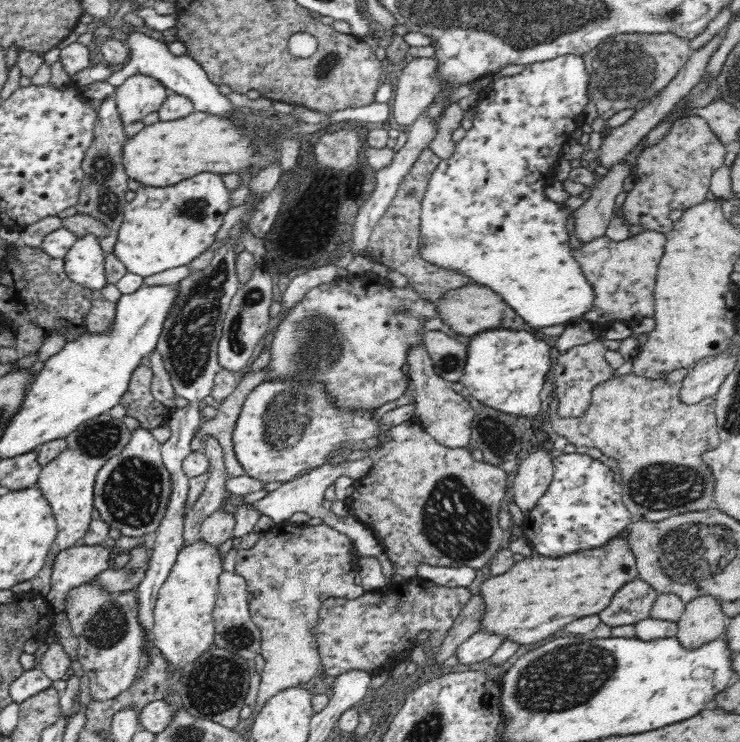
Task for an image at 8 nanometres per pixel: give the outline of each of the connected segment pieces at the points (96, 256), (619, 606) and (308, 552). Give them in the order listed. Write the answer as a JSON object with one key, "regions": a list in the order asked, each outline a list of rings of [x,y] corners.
{"regions":[[[[94,234],[78,238],[64,259],[64,272],[77,289],[86,287],[92,291],[100,291],[107,285],[104,250]]],[[[636,578],[617,590],[609,606],[598,615],[611,628],[624,624],[635,625],[650,616],[658,595],[650,583]]],[[[290,524],[284,528],[276,528],[272,538],[272,530],[259,538],[250,549],[238,549],[235,556],[234,573],[242,575],[247,582],[248,603],[250,616],[261,632],[261,654],[265,660],[265,666],[261,672],[256,704],[252,715],[264,706],[264,703],[277,692],[291,686],[303,685],[311,681],[322,671],[323,664],[319,655],[316,625],[319,610],[327,600],[360,598],[364,589],[356,584],[356,575],[359,563],[353,542],[350,537],[331,526],[320,524],[312,526],[304,524],[292,534]]]]}

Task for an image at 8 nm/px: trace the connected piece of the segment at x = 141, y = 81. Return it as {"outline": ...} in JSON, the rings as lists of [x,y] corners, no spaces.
{"outline":[[[133,74],[125,78],[125,81],[117,86],[114,92],[114,99],[123,125],[134,124],[138,120],[143,120],[147,114],[158,111],[168,94],[167,88],[156,77]]]}

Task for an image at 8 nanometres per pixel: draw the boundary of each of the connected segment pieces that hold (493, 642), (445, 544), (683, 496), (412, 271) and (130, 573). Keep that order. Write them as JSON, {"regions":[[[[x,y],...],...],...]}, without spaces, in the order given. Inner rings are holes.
{"regions":[[[[478,631],[462,642],[454,654],[459,659],[459,663],[477,663],[490,658],[504,641],[504,635],[500,633]]],[[[415,417],[392,427],[387,435],[389,436],[389,441],[382,443],[379,449],[371,453],[372,469],[368,474],[356,480],[350,498],[346,498],[344,502],[349,507],[350,514],[374,531],[376,540],[380,541],[384,549],[386,549],[386,555],[388,555],[388,558],[392,561],[395,571],[401,574],[405,579],[409,579],[417,576],[416,567],[422,563],[426,563],[430,566],[446,566],[452,568],[469,566],[475,569],[480,569],[486,566],[486,564],[490,564],[489,570],[491,576],[504,574],[507,570],[510,570],[510,568],[515,565],[514,558],[512,557],[513,553],[510,549],[505,547],[506,532],[502,530],[498,523],[500,504],[502,504],[502,500],[504,500],[504,496],[506,496],[506,486],[508,486],[506,482],[509,481],[506,479],[506,471],[504,471],[502,467],[497,467],[485,461],[477,462],[466,446],[459,449],[450,449],[441,445],[421,427]]],[[[629,373],[611,377],[601,382],[592,392],[592,403],[582,416],[562,418],[558,416],[558,399],[549,404],[547,412],[553,430],[567,438],[568,443],[600,449],[608,457],[616,459],[620,468],[622,498],[633,521],[658,522],[675,514],[710,509],[714,500],[714,478],[708,465],[702,460],[707,450],[718,442],[715,413],[716,398],[709,397],[692,405],[680,403],[682,382],[667,384],[666,380],[652,380]]],[[[430,147],[420,151],[411,169],[404,175],[387,210],[384,211],[384,214],[374,225],[366,248],[366,252],[370,257],[373,257],[377,262],[386,264],[390,270],[395,269],[406,275],[408,283],[416,289],[416,293],[435,303],[442,298],[444,292],[462,288],[462,286],[471,283],[468,275],[462,275],[460,271],[454,271],[454,269],[438,267],[438,265],[422,259],[422,255],[420,255],[422,198],[424,198],[424,192],[428,188],[428,180],[430,180],[432,172],[438,168],[440,162],[440,156],[437,156]]],[[[136,546],[128,553],[130,560],[123,568],[118,570],[108,568],[100,572],[93,580],[98,581],[110,593],[119,593],[128,589],[136,590],[145,577],[151,556],[145,546]]]]}

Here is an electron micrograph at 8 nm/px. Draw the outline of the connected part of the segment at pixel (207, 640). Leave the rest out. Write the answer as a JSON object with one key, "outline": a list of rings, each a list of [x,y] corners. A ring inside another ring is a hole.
{"outline":[[[202,538],[183,545],[168,578],[160,586],[150,635],[152,646],[160,649],[168,659],[168,671],[182,670],[212,647],[213,610],[219,593],[219,576],[224,571],[218,548]]]}

